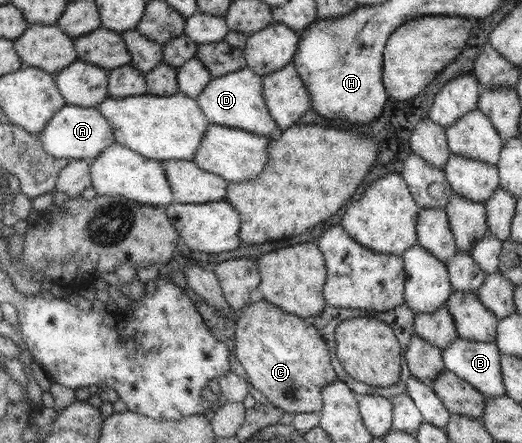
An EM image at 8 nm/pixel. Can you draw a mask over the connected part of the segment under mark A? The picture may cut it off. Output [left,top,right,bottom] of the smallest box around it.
[38,104,115,161]

